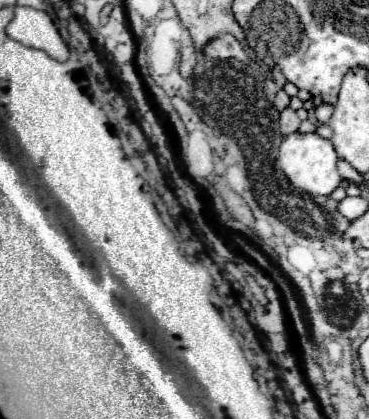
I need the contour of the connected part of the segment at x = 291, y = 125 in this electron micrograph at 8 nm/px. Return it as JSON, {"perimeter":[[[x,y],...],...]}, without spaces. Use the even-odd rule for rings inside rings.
{"perimeter":[[[284,109],[284,111],[280,111],[280,119],[278,119],[278,123],[280,123],[280,131],[282,131],[282,135],[290,135],[290,133],[298,131],[298,127],[300,127],[300,119],[298,119],[296,111],[292,111],[292,109]]]}

